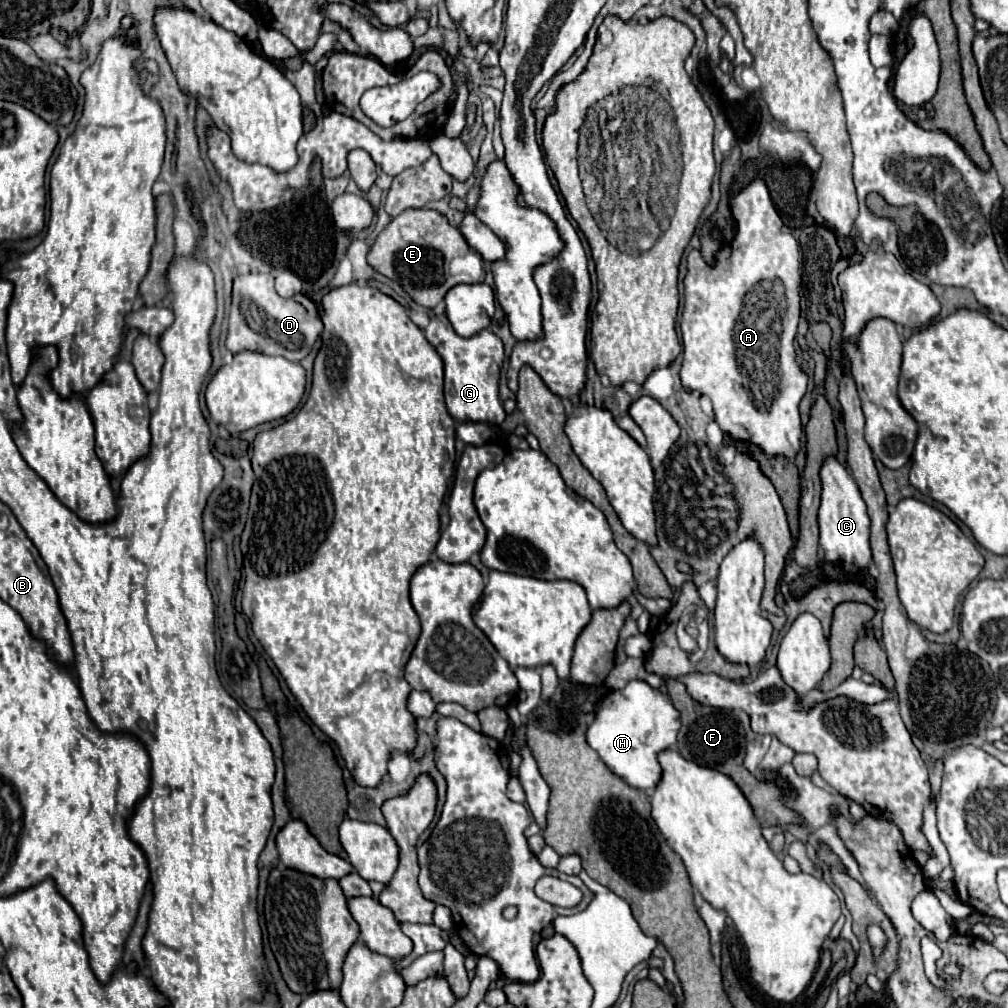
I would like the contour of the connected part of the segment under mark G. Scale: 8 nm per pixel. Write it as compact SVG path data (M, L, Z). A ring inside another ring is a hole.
M445 314L433 316L425 328L425 338L439 352L445 364L445 404L449 414L461 422L495 422L505 420L499 400L499 370L503 364L503 344L491 330L481 330L471 338L459 336Z

